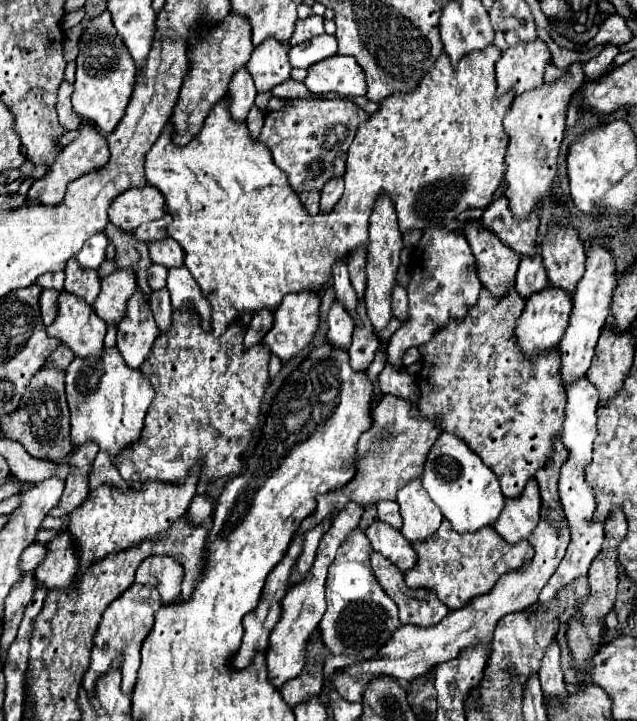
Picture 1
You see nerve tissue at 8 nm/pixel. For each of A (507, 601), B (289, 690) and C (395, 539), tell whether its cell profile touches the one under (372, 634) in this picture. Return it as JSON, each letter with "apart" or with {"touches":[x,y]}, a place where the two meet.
{"A":{"touches":[375,653]},"B":{"touches":[323,673]},"C":{"touches":[369,540]}}

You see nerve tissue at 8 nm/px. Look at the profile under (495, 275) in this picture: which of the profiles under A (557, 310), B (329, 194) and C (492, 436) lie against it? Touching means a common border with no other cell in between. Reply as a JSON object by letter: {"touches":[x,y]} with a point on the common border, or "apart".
{"A":"apart","B":"apart","C":{"touches":[493,293]}}

